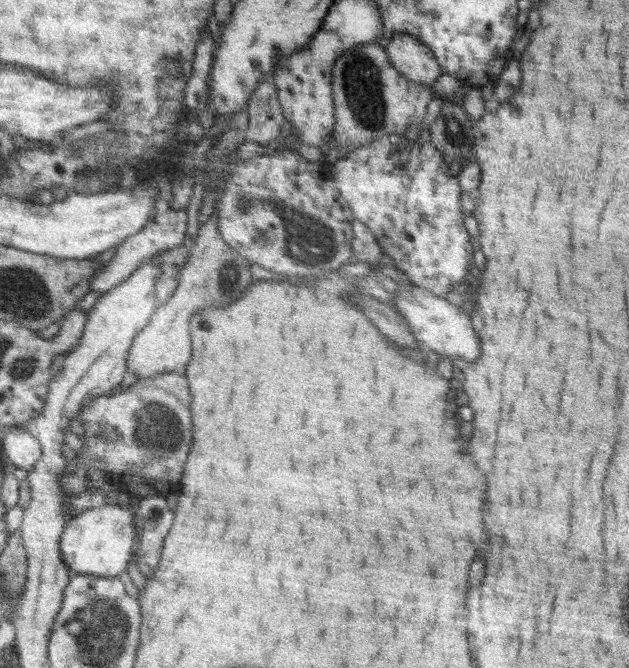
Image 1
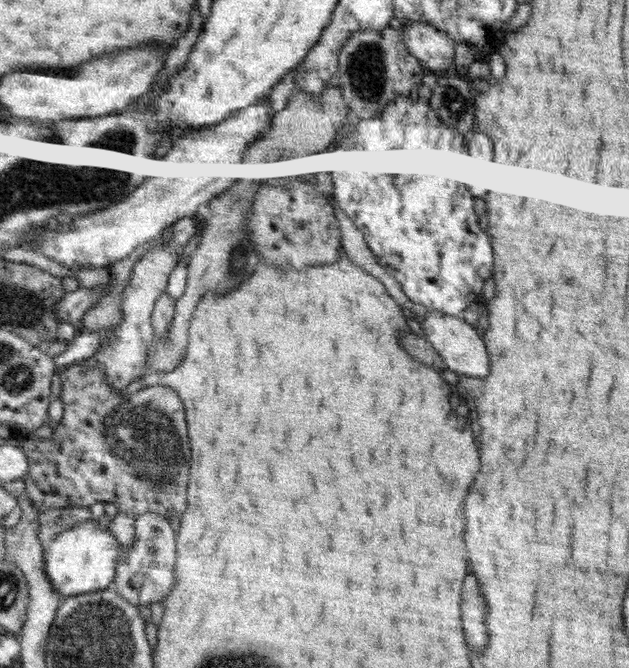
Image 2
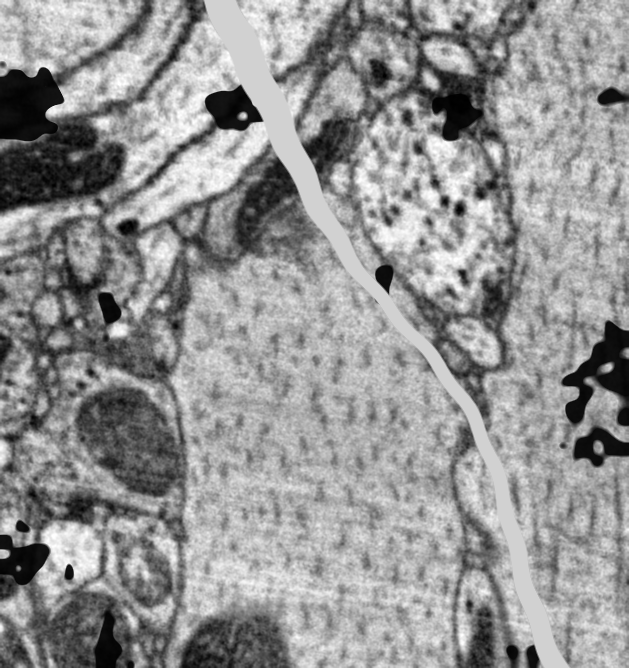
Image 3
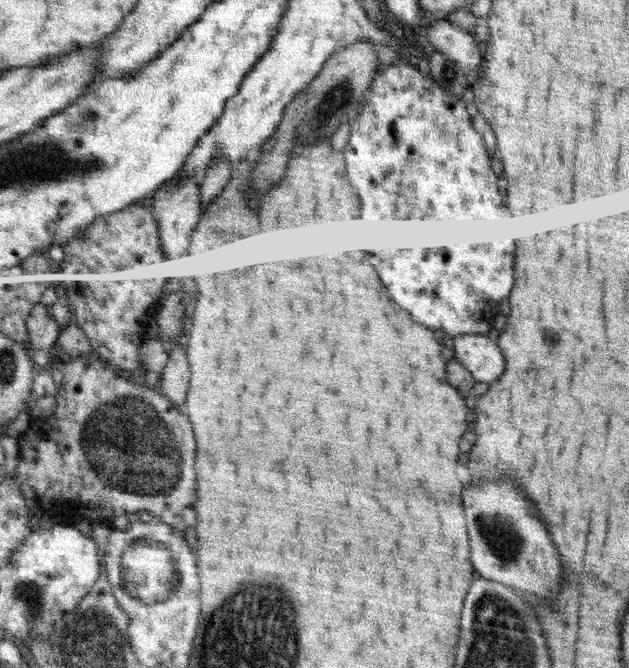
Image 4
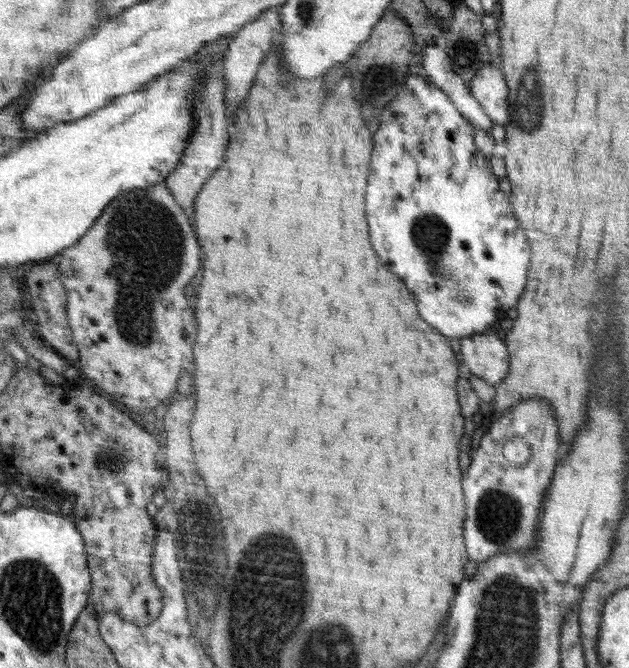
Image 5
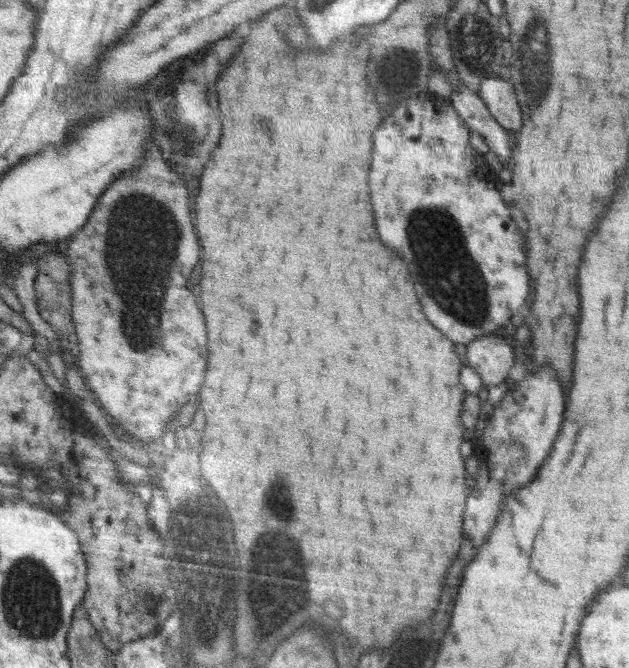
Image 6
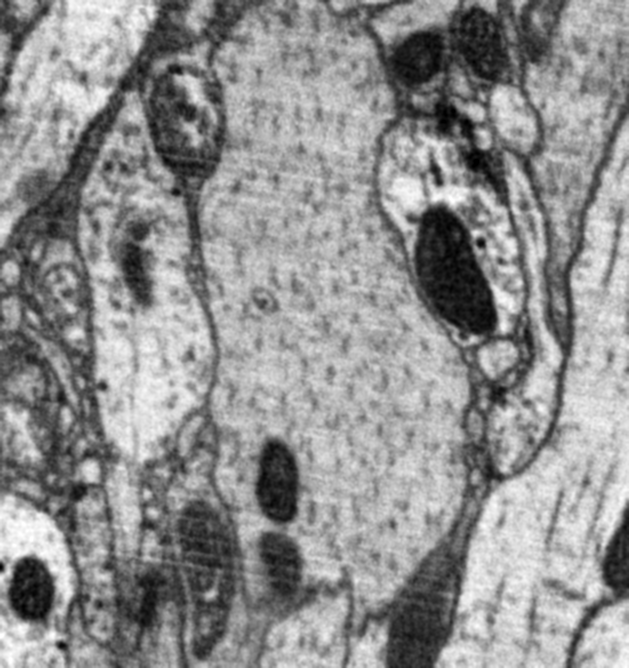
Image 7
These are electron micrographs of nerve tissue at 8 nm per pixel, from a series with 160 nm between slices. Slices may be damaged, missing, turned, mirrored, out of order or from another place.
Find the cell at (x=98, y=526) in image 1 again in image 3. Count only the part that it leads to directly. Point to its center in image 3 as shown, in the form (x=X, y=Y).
(x=68, y=554)

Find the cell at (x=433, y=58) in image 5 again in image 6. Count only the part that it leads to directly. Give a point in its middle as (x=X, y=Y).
(x=472, y=107)

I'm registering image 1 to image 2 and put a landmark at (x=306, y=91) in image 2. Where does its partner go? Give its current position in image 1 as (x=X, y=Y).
(x=305, y=100)

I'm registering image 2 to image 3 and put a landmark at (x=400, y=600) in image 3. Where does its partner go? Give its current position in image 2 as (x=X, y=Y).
(x=402, y=611)

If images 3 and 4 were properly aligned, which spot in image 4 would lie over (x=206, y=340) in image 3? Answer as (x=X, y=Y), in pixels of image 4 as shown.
(x=216, y=344)

